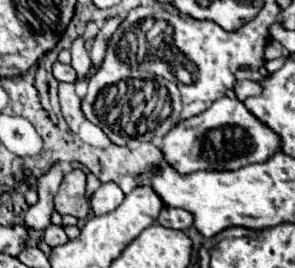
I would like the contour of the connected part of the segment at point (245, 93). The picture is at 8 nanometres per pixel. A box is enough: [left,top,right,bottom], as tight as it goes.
[233,79,261,101]

